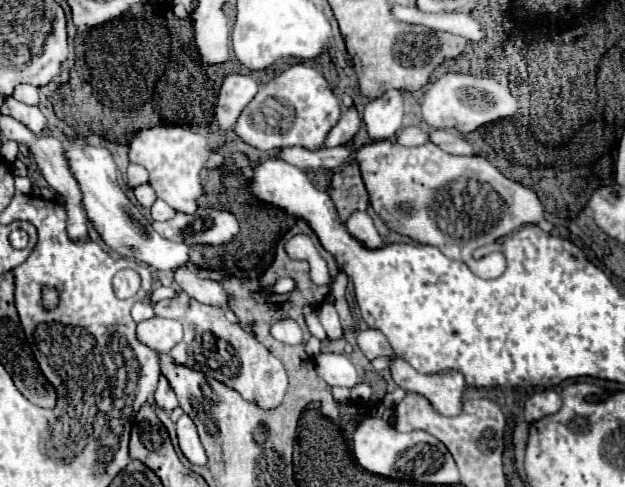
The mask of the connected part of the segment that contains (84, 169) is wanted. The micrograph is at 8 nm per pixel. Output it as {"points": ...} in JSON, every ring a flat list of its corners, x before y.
{"points":[[75,136,65,140,67,150,65,158,69,160,69,168,83,192,83,204,87,218,93,222,95,230,99,232,101,240,117,252,121,258,137,260,139,264,147,264,155,270,175,270,181,264,189,264,189,246,165,240,159,236,149,220,141,214,139,206,133,204,117,180,117,164,113,154,105,146,93,146,87,138]]}

